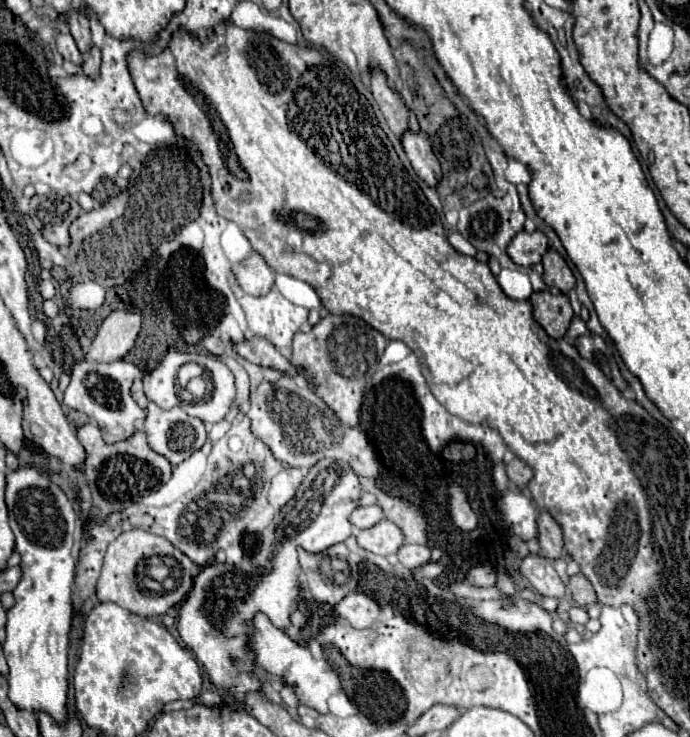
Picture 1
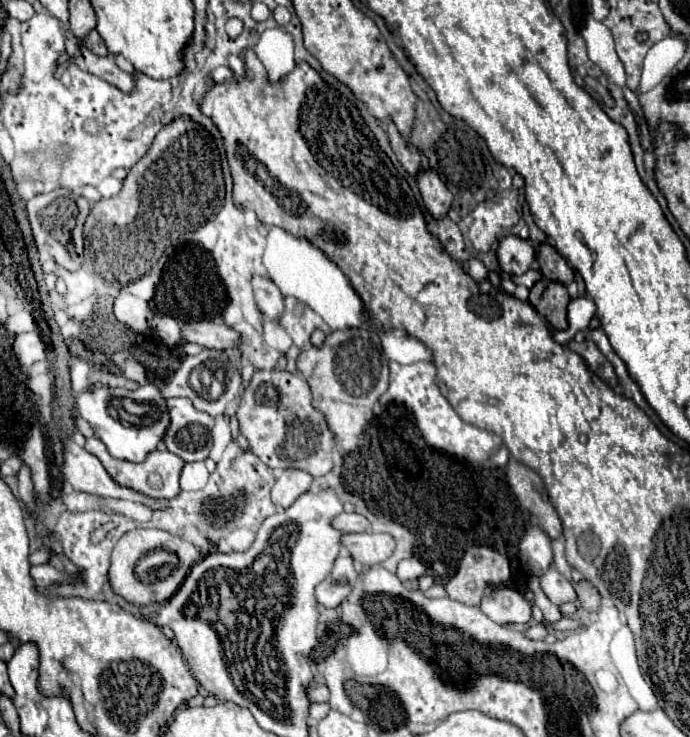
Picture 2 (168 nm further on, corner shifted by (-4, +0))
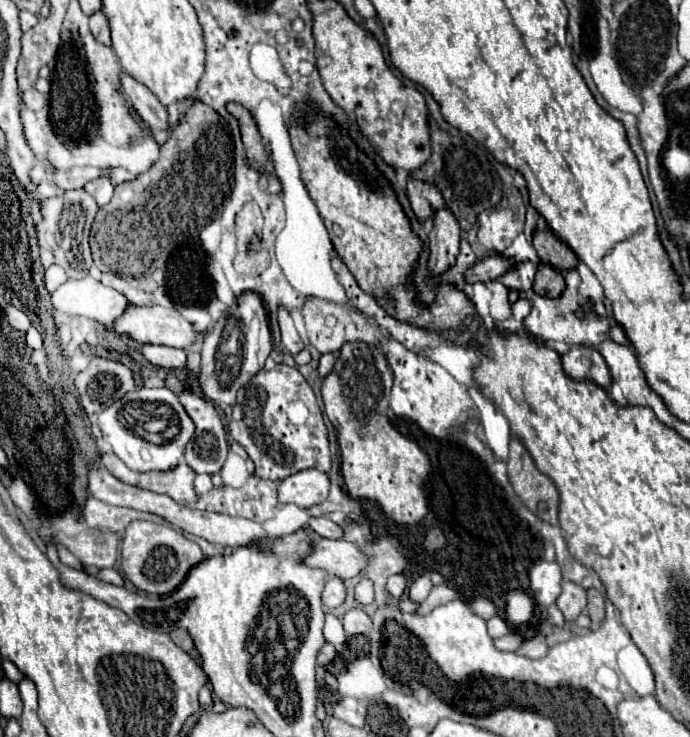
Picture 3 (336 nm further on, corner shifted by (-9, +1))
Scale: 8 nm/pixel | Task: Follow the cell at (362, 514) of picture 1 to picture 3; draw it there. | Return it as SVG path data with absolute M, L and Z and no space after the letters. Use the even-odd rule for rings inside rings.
M311 517L307 525L309 525L315 533L319 533L321 537L327 537L327 539L341 539L341 537L343 537L341 525L333 523L329 517Z

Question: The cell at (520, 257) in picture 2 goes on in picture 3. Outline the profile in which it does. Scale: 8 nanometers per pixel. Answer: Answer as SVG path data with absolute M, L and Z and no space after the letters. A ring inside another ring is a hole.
M501 253L489 255L487 259L475 263L467 273L467 281L475 283L475 281L489 281L489 279L499 279L503 273L511 271L515 267L515 263L511 263L507 257L503 257Z

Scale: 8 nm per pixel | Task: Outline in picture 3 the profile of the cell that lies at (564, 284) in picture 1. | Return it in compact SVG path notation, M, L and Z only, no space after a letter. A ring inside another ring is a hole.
M535 231L533 247L535 247L539 259L543 263L555 267L557 271L575 269L579 263L575 253L563 241L559 241L551 231Z

